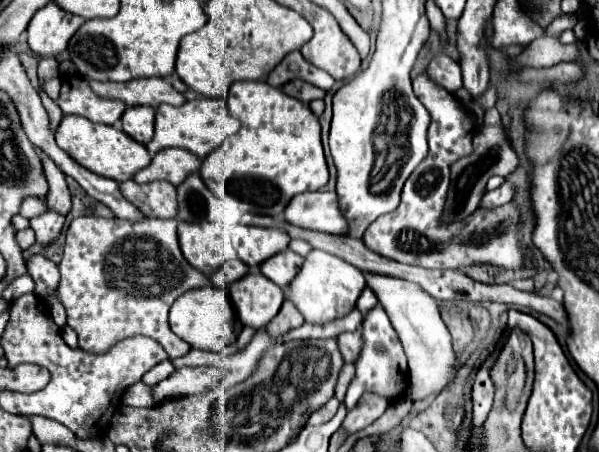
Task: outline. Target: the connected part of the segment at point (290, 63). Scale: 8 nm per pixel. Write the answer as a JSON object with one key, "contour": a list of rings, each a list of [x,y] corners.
{"contour":[[[292,51],[288,53],[280,63],[278,67],[274,67],[274,71],[268,75],[268,83],[272,87],[282,87],[284,83],[292,81],[292,79],[304,79],[324,91],[328,91],[332,85],[334,85],[334,79],[332,75],[328,75],[324,69],[318,69],[314,67],[312,63],[308,63],[300,51]]]}

